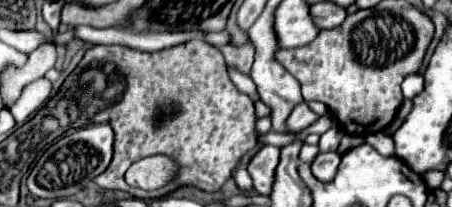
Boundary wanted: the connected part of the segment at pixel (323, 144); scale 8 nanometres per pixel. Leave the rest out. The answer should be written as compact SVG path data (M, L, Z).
M331 127L329 131L325 131L325 133L321 135L321 139L319 139L319 151L337 151L339 141L341 141L343 135L345 135L345 133L343 133L343 129L339 129L339 127Z

